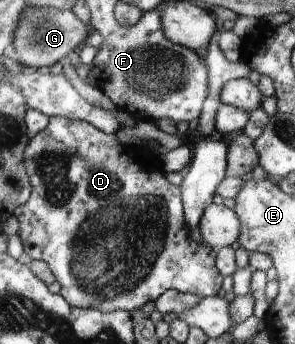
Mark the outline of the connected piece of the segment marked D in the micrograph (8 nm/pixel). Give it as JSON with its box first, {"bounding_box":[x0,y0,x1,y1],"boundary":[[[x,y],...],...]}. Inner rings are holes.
{"bounding_box":[17,116,224,312],"boundary":[[[51,116],[47,127],[31,137],[31,141],[24,149],[24,160],[28,168],[28,174],[31,176],[31,183],[33,183],[33,199],[29,199],[29,203],[25,202],[25,207],[17,208],[17,215],[21,217],[20,236],[24,252],[32,260],[43,260],[49,266],[62,287],[60,294],[70,304],[82,308],[94,307],[104,312],[112,312],[113,310],[131,312],[143,307],[149,301],[155,302],[160,295],[169,290],[199,294],[203,298],[205,296],[217,296],[224,278],[215,264],[218,253],[211,246],[206,246],[204,242],[195,243],[187,235],[185,217],[183,217],[182,189],[180,186],[173,187],[165,179],[165,171],[156,162],[146,159],[145,163],[141,163],[141,155],[133,153],[133,151],[127,151],[117,141],[115,134],[104,132],[93,124],[81,120],[70,120],[59,116]]]}

